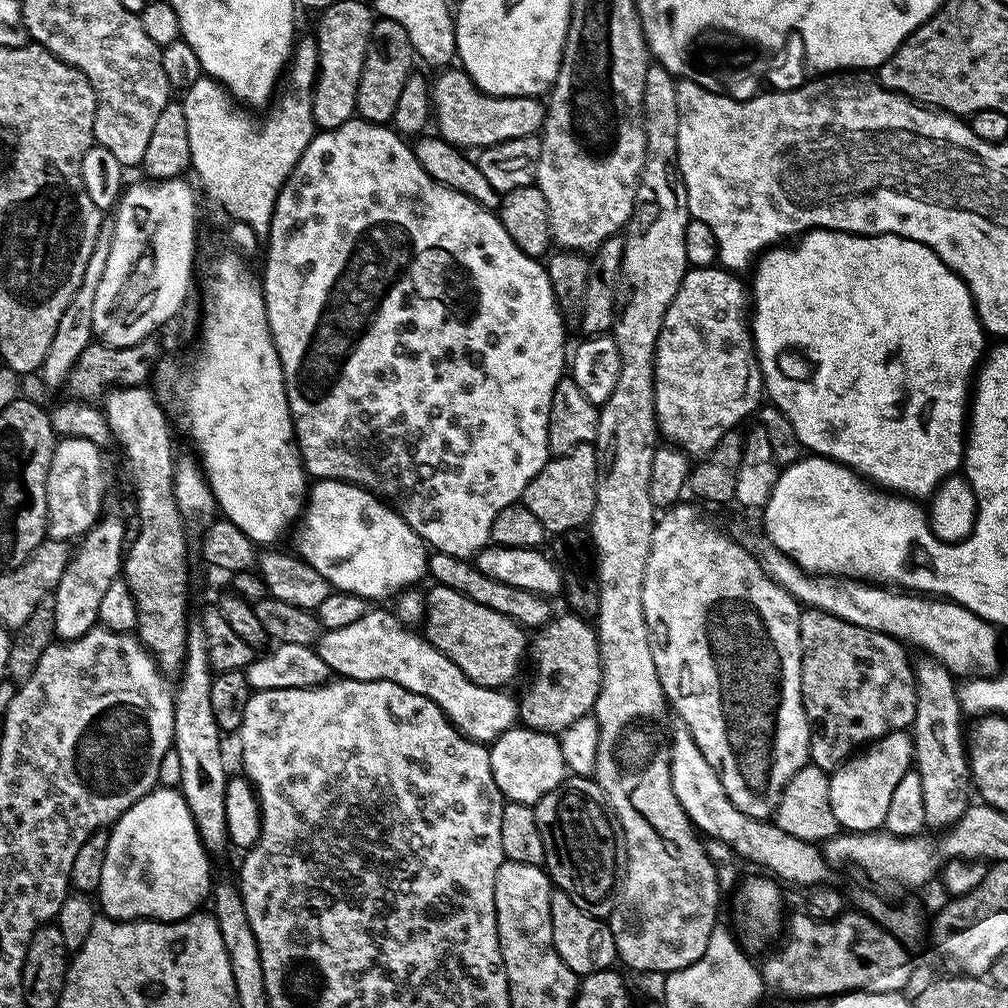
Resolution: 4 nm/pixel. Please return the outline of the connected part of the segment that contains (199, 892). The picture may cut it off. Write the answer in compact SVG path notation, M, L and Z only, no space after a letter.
M157 786L152 791L145 794L141 800L134 802L134 806L127 808L121 814L119 820L111 825L108 832L108 845L106 846L106 862L102 866L102 882L98 889L98 897L100 896L100 904L104 907L103 915L109 920L163 920L171 922L173 920L185 920L188 916L193 915L197 911L196 908L204 899L206 901L210 896L210 889L213 887L212 872L208 869L209 853L204 851L204 843L200 840L200 835L196 829L194 818L190 814L190 810L184 801L184 793L175 787Z

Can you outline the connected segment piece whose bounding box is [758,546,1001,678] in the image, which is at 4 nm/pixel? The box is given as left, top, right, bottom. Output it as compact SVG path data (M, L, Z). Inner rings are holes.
M771 546L765 548L765 552L758 556L764 572L801 605L820 608L846 622L854 622L875 632L885 632L909 645L917 644L922 651L932 655L929 657L933 661L945 664L956 678L992 678L1001 671L997 629L981 616L975 616L968 608L954 604L947 598L905 594L900 590L889 590L851 578L813 578L811 573L800 568L786 554Z

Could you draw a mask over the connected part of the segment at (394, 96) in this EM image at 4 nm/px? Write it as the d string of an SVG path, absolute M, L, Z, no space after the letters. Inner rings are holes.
M377 19L368 39L368 49L364 55L362 74L356 90L356 116L359 119L368 120L372 124L388 124L391 121L402 86L406 85L408 76L414 72L412 60L414 61L414 53L410 34L406 34L406 30L398 26L398 22Z

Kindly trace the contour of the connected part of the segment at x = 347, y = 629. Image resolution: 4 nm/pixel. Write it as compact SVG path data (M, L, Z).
M369 610L365 616L358 618L351 626L342 626L342 630L327 630L317 639L314 647L316 653L326 662L326 666L337 677L358 680L385 680L410 690L414 694L422 694L441 708L448 716L448 721L469 740L477 740L485 746L491 745L506 730L514 727L518 720L518 704L507 696L507 691L498 688L478 686L451 661L446 653L437 650L419 631L405 625L391 611L376 612Z

